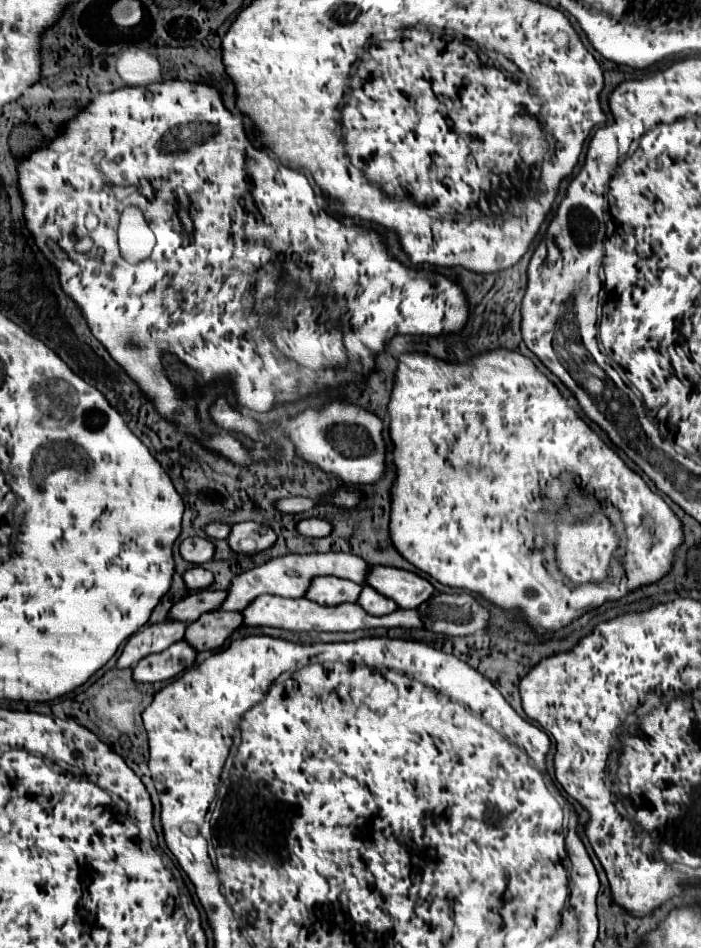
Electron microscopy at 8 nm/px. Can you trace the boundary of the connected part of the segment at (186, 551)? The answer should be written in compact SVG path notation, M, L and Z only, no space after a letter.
M190 537L180 543L180 555L194 565L202 565L214 557L214 545L202 537Z

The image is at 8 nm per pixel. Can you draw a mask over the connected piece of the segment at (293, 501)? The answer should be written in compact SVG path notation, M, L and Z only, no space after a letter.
M288 497L288 499L276 499L274 507L278 507L278 511L282 513L300 513L300 511L308 511L312 509L314 501L306 499L306 497Z

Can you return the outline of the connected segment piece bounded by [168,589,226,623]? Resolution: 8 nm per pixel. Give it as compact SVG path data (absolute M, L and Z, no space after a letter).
M204 589L204 591L192 593L192 595L188 595L186 599L178 601L178 603L170 609L168 619L172 619L172 621L182 621L182 623L192 623L192 621L196 621L202 613L218 609L218 605L222 603L224 597L226 597L226 591L210 591L210 589Z

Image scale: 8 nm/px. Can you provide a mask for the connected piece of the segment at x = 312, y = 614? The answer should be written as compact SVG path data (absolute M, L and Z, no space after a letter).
M260 595L260 599L254 599L250 607L242 609L244 625L268 625L268 627L280 627L290 631L356 631L356 629L372 629L372 627L422 627L422 621L414 609L396 609L390 615L374 617L368 615L358 603L342 603L334 607L322 607L306 597L298 599L286 599L278 595Z

